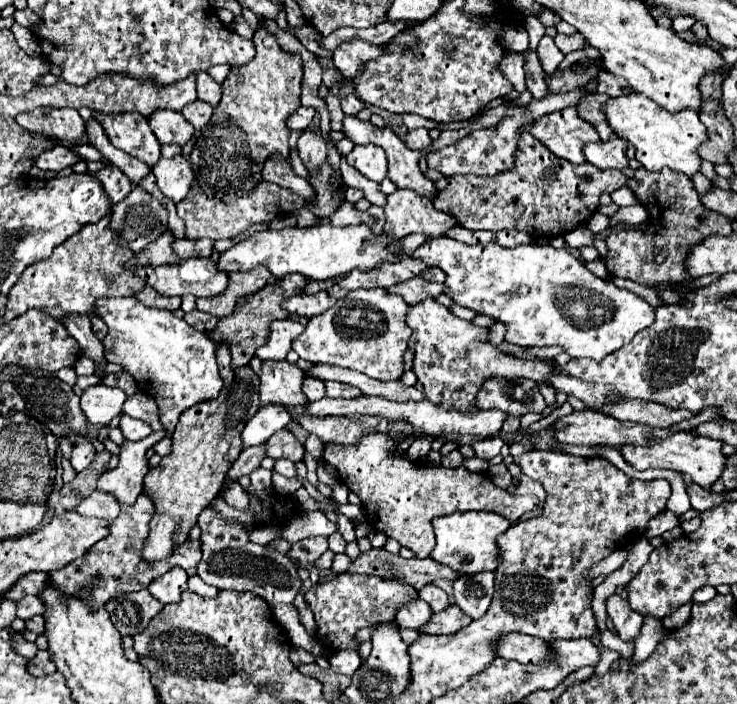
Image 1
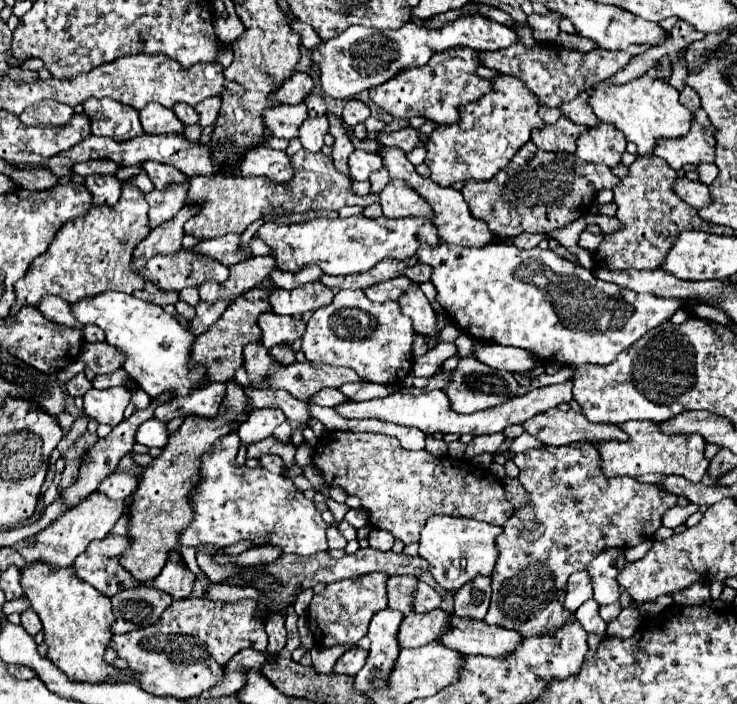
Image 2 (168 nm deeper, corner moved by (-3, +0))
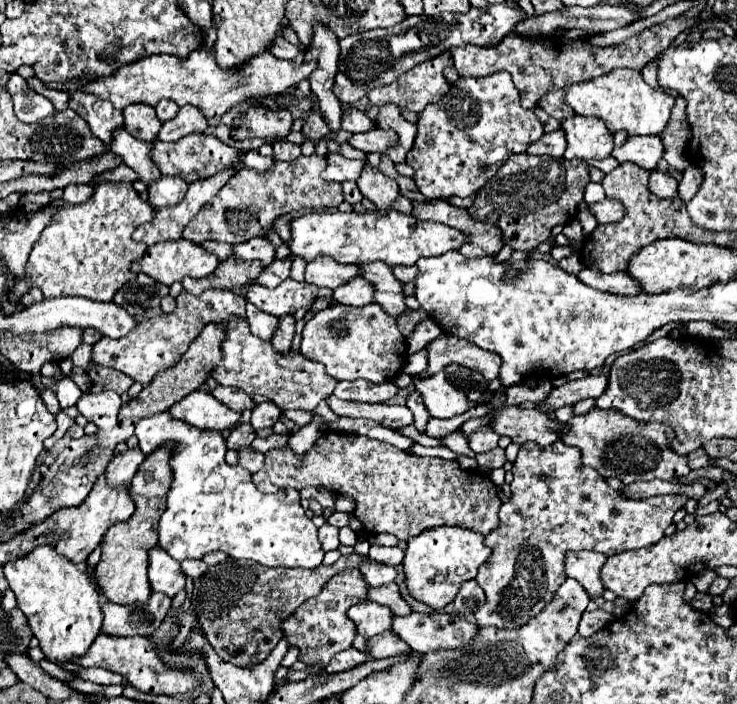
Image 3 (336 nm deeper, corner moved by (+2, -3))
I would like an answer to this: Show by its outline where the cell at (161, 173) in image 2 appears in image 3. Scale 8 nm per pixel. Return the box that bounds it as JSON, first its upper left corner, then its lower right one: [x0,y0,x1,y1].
[110,128,160,184]

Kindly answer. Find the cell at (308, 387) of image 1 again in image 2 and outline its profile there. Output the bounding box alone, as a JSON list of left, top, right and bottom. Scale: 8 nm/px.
[309,389,345,407]

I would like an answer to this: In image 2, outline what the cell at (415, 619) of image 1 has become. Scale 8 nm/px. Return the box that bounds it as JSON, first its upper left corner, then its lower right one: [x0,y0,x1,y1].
[387,577,419,615]

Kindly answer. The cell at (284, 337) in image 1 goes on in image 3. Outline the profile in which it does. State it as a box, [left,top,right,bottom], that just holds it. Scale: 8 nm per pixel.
[246,304,278,340]

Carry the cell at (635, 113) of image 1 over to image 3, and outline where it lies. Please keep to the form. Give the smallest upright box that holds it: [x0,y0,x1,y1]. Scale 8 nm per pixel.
[566,68,674,134]

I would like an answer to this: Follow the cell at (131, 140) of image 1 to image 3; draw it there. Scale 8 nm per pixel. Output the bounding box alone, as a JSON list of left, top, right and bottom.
[68,92,122,144]

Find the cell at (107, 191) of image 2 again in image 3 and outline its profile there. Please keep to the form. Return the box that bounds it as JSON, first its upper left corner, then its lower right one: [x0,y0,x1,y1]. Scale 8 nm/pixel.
[62,184,92,204]

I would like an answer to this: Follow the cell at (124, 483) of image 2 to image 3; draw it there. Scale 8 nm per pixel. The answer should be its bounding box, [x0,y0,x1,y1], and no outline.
[106,446,144,486]

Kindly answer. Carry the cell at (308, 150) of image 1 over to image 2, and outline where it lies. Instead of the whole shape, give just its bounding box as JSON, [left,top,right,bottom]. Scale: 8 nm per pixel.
[299,117,329,153]

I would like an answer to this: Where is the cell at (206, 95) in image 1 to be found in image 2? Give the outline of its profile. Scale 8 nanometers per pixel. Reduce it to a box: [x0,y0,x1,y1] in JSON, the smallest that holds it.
[195,97,221,127]

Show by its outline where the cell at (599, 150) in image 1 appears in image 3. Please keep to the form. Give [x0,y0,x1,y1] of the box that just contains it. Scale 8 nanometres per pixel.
[560,114,614,160]

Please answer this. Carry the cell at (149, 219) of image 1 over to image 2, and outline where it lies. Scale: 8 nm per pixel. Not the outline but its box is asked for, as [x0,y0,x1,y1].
[145,185,187,229]

